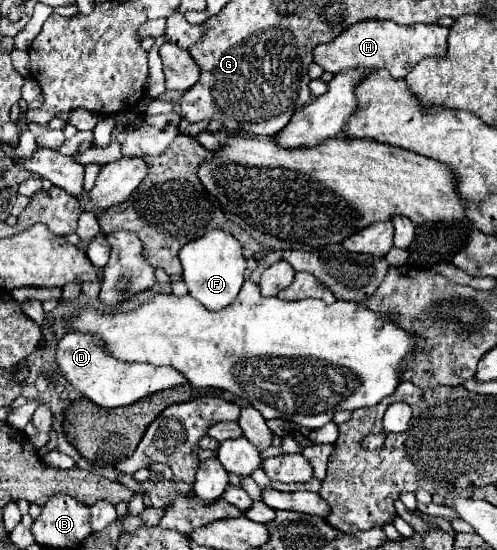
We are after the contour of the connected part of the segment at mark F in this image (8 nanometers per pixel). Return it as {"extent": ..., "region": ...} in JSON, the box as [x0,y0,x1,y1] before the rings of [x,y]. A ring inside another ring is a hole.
{"extent":[179,229,245,311],"region":[[[213,229],[197,241],[187,243],[179,251],[179,259],[183,265],[183,281],[189,287],[189,295],[197,299],[205,309],[221,311],[237,299],[239,289],[245,281],[245,257],[241,245],[237,243],[237,239],[233,239],[233,235],[221,229]]]}

